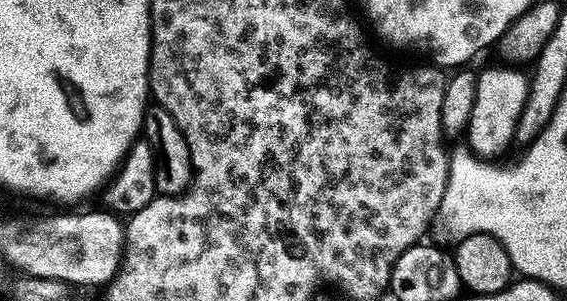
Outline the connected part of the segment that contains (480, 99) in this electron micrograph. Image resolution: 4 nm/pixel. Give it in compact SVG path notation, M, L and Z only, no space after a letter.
M513 66L500 67L485 68L476 73L477 85L467 127L467 147L480 158L494 158L514 141L514 128L529 89L526 73L521 73L524 71Z

